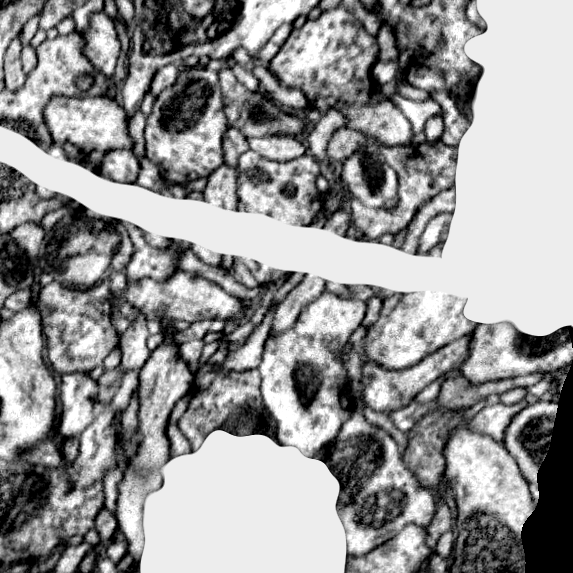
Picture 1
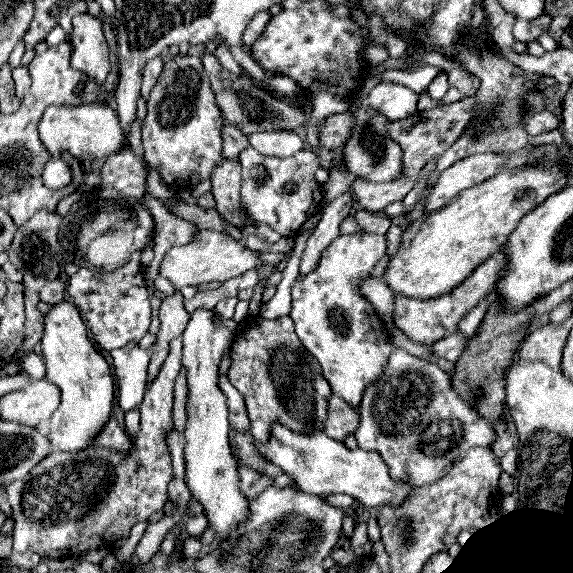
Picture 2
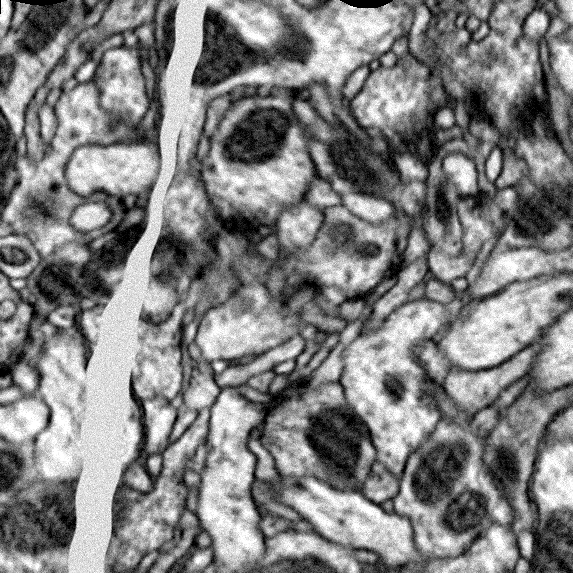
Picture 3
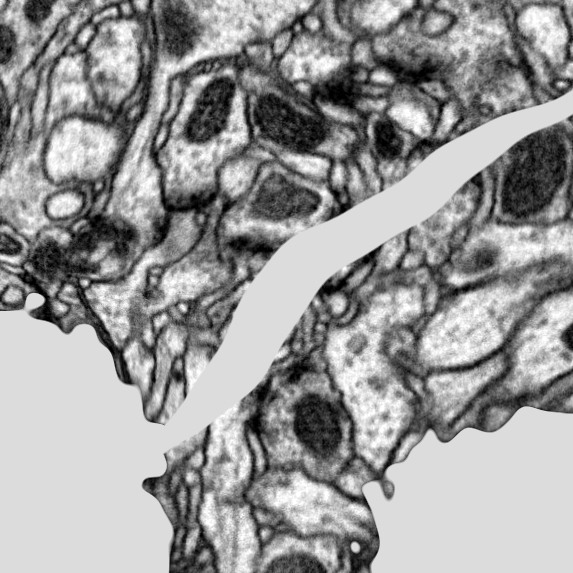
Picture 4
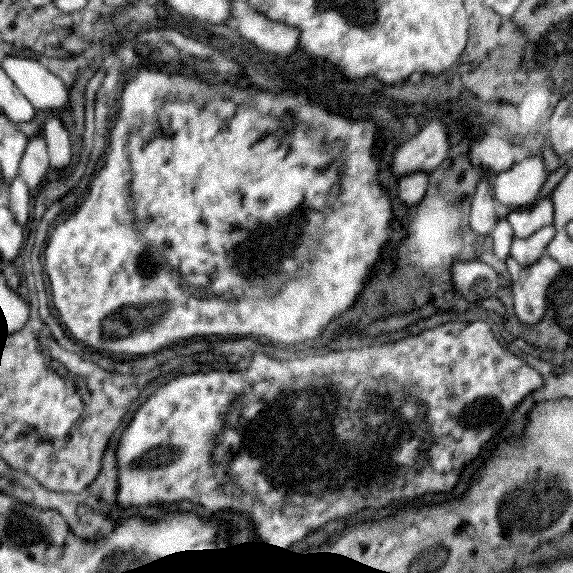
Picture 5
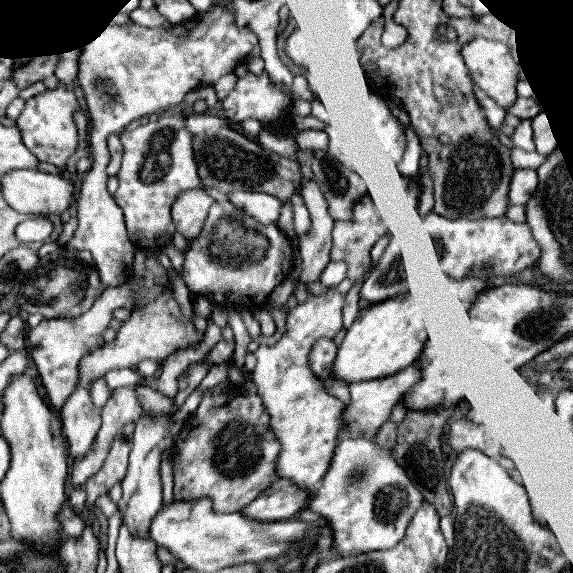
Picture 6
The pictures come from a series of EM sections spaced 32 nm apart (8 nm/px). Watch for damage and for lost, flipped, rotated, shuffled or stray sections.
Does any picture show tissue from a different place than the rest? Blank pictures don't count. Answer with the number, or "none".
5

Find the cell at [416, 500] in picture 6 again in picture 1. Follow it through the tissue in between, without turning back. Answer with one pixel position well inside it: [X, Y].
[360, 494]

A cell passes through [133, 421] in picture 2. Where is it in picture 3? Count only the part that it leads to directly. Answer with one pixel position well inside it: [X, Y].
[155, 462]

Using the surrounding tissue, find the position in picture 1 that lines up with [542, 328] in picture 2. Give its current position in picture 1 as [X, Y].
[491, 407]

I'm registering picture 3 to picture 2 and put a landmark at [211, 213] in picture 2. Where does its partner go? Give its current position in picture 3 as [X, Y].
[266, 264]

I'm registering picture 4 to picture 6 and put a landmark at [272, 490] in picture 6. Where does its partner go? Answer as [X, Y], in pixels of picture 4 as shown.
[348, 468]

